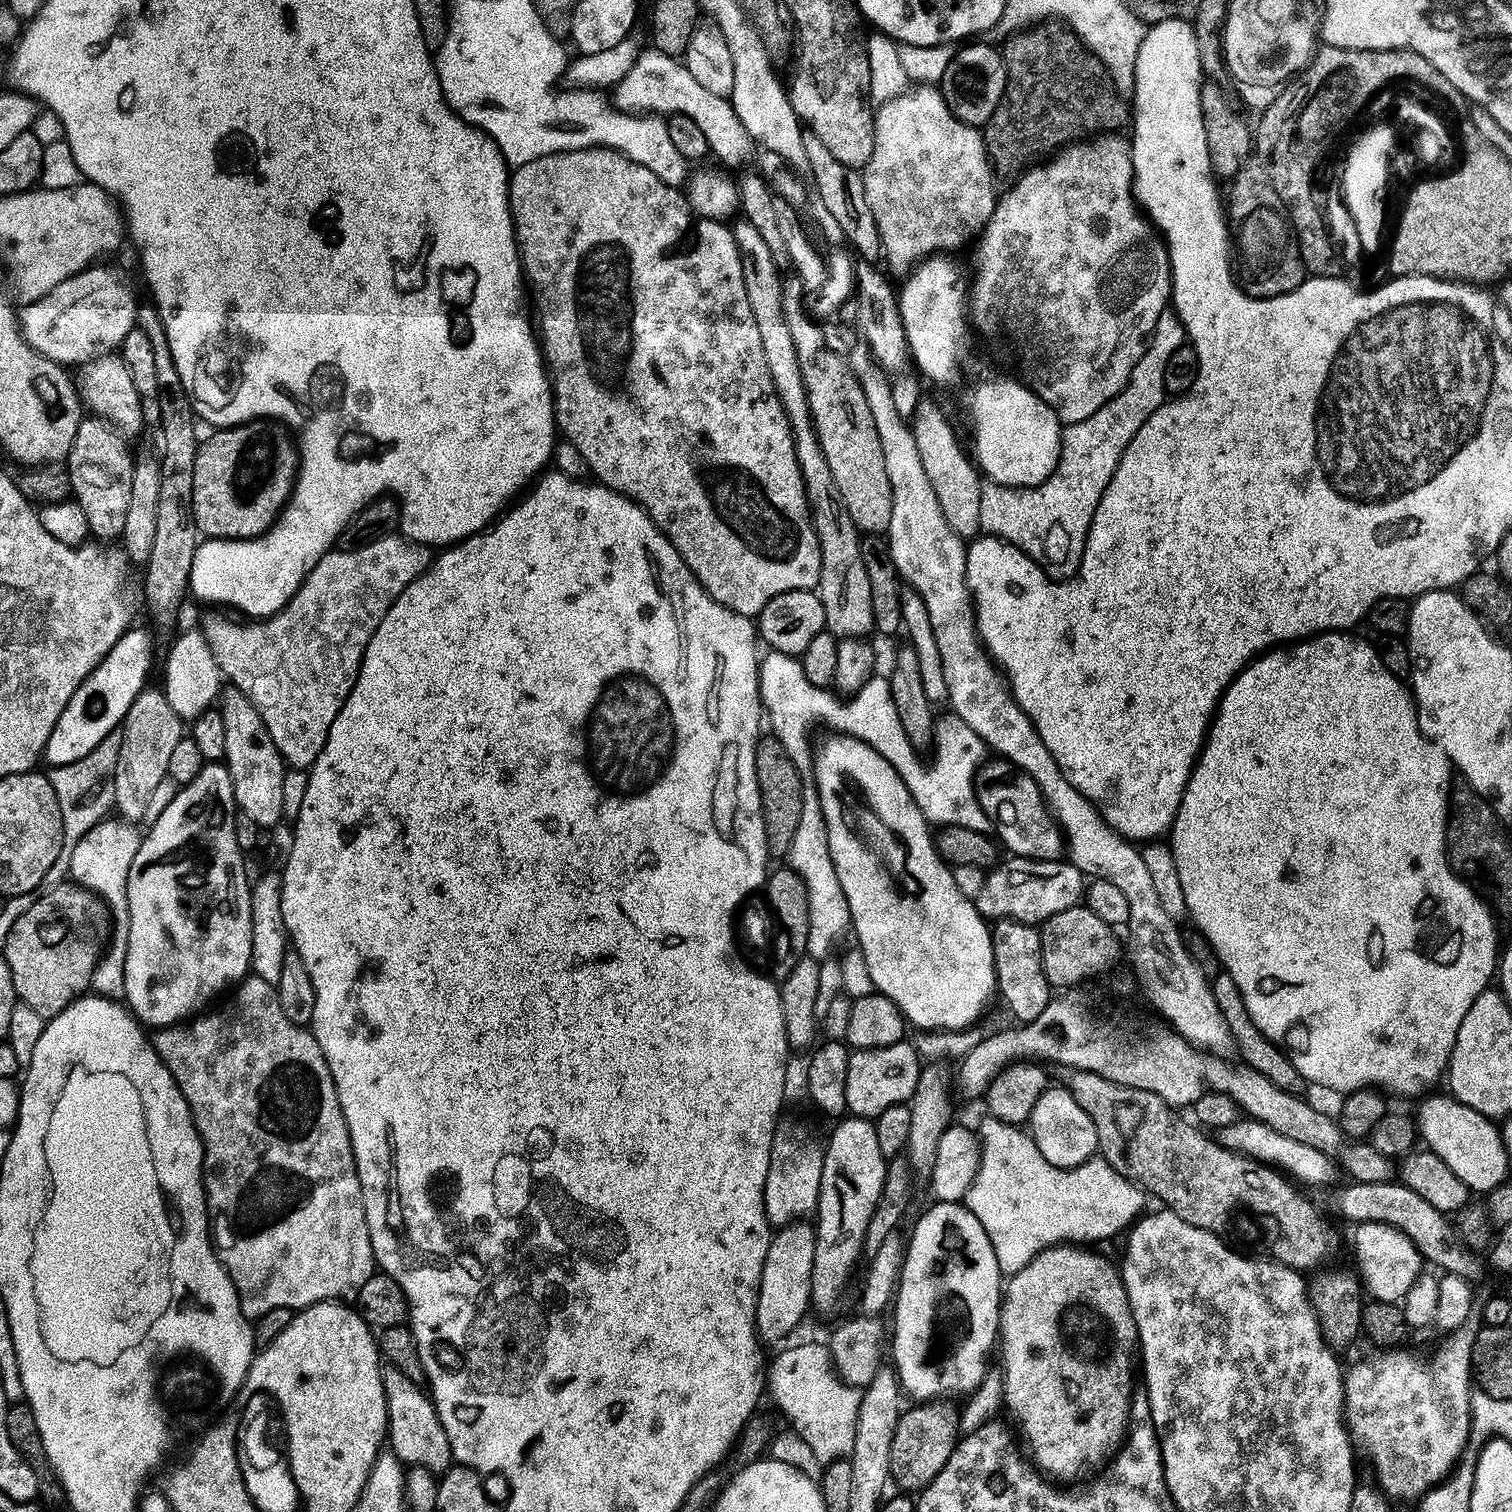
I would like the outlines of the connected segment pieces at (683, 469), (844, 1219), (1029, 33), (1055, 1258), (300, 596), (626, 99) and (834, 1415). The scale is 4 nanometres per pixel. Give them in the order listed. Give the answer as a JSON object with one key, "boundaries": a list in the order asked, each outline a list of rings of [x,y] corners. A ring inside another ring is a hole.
{"boundaries":[[[[583,148],[573,152],[555,152],[546,154],[542,158],[534,158],[525,164],[515,165],[514,171],[508,177],[508,204],[512,207],[512,222],[516,229],[516,246],[520,253],[520,262],[523,275],[532,283],[532,292],[536,295],[536,308],[540,311],[540,324],[538,320],[538,339],[542,345],[544,362],[548,365],[552,382],[552,403],[556,410],[556,422],[561,433],[566,435],[567,443],[572,444],[586,458],[588,471],[599,483],[605,484],[616,492],[629,496],[648,517],[664,533],[678,554],[686,562],[686,566],[694,574],[694,578],[706,589],[708,596],[714,602],[726,606],[732,612],[737,612],[749,618],[759,617],[762,606],[770,602],[783,592],[790,590],[812,590],[820,582],[820,543],[812,525],[812,514],[808,510],[808,495],[804,489],[804,479],[798,466],[798,458],[794,452],[792,441],[792,428],[788,425],[786,414],[782,410],[782,402],[774,388],[774,378],[770,374],[770,366],[766,362],[766,350],[762,348],[762,334],[758,332],[758,322],[754,320],[754,310],[750,308],[750,298],[746,298],[746,282],[742,282],[742,258],[738,254],[738,246],[734,242],[734,234],[727,223],[719,220],[706,220],[698,218],[688,203],[687,195],[677,185],[667,184],[646,166],[634,162],[623,152],[615,148]]],[[[844,1118],[826,1140],[824,1149],[824,1165],[820,1179],[820,1197],[816,1199],[814,1227],[816,1229],[816,1249],[814,1250],[814,1270],[812,1271],[811,1307],[820,1312],[832,1312],[840,1304],[840,1295],[856,1268],[856,1263],[864,1256],[864,1239],[866,1228],[870,1226],[870,1214],[878,1206],[878,1198],[882,1194],[884,1175],[888,1172],[888,1164],[884,1158],[875,1133],[873,1121],[859,1118]]],[[[1063,22],[1036,23],[1009,35],[1005,40],[1008,41],[1005,42],[1004,46],[1002,45],[1002,53],[1008,70],[1007,88],[992,115],[996,124],[989,120],[982,132],[984,146],[988,149],[988,158],[993,169],[1004,168],[1004,172],[1016,172],[1016,168],[1020,168],[1020,164],[1024,164],[1024,160],[1028,160],[1028,157],[1044,155],[1044,148],[1052,148],[1052,144],[1060,144],[1060,140],[1068,140],[1068,136],[1080,136],[1080,132],[1093,132],[1096,128],[1112,128],[1112,124],[1120,124],[1120,120],[1124,120],[1124,108],[1120,108],[1120,100],[1116,100],[1116,96],[1112,96],[1112,88],[1108,88],[1108,80],[1104,80],[1108,69],[1105,68],[1099,57],[1076,36],[1068,24]]],[[[1053,1246],[1044,1251],[1029,1262],[1018,1274],[1014,1274],[1007,1281],[1002,1292],[1000,1305],[1000,1334],[998,1337],[998,1356],[1005,1374],[1005,1390],[1003,1407],[1006,1412],[1016,1419],[1018,1427],[1024,1431],[1024,1440],[1032,1451],[1030,1460],[1033,1465],[1045,1477],[1053,1481],[1076,1480],[1087,1472],[1095,1473],[1103,1469],[1111,1461],[1112,1457],[1120,1451],[1126,1440],[1126,1433],[1130,1427],[1130,1413],[1132,1411],[1132,1360],[1138,1356],[1138,1341],[1136,1339],[1136,1323],[1132,1317],[1132,1311],[1128,1305],[1128,1295],[1124,1289],[1124,1280],[1120,1276],[1117,1265],[1111,1264],[1104,1256],[1096,1252],[1087,1252],[1084,1246]]],[[[389,534],[361,548],[328,552],[316,563],[314,570],[310,570],[310,574],[305,576],[304,581],[300,583],[296,593],[288,599],[288,605],[281,612],[276,612],[267,618],[252,618],[244,622],[248,624],[239,624],[238,621],[227,620],[224,616],[208,616],[205,618],[202,631],[210,650],[214,654],[216,664],[220,667],[221,677],[231,687],[236,688],[242,694],[246,694],[246,698],[252,703],[254,710],[258,710],[258,714],[262,718],[274,746],[280,752],[280,757],[282,757],[288,768],[311,769],[313,762],[322,750],[322,746],[326,746],[326,738],[330,726],[334,726],[334,718],[340,713],[346,698],[354,690],[362,666],[364,651],[374,634],[374,630],[378,630],[378,622],[382,622],[382,618],[386,618],[386,610],[390,610],[390,606],[394,606],[394,602],[402,594],[402,590],[406,590],[406,586],[410,586],[410,582],[414,582],[431,566],[433,559],[434,552],[429,545],[420,544],[417,540],[409,540],[403,534]]],[[[655,46],[641,51],[628,68],[628,73],[615,85],[613,105],[626,114],[681,115],[690,117],[702,130],[713,157],[732,168],[744,163],[752,154],[754,139],[736,116],[731,101],[702,86],[688,69],[687,63],[660,52]]],[[[804,1342],[782,1351],[773,1362],[771,1359],[766,1378],[768,1392],[769,1394],[771,1392],[773,1400],[780,1405],[789,1421],[789,1427],[808,1444],[822,1466],[851,1457],[857,1433],[858,1410],[863,1393],[859,1389],[845,1384],[836,1374],[832,1364],[831,1347],[827,1343]]]]}

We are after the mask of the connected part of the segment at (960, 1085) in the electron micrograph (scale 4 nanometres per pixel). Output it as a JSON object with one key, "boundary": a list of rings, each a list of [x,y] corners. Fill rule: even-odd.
{"boundary":[[[1040,1014],[1036,1020],[1015,1026],[1016,1028],[1006,1028],[1000,1030],[986,1038],[981,1037],[974,1048],[965,1055],[959,1063],[958,1076],[954,1078],[954,1090],[966,1100],[980,1099],[987,1093],[988,1084],[1003,1070],[1012,1063],[1034,1061],[1052,1064],[1056,1056],[1052,1056],[1052,1052],[1056,1052],[1056,1048],[1052,1048],[1052,1044],[1048,1044],[1048,1040],[1044,1040],[1044,1020],[1048,1020],[1048,1016]]]}

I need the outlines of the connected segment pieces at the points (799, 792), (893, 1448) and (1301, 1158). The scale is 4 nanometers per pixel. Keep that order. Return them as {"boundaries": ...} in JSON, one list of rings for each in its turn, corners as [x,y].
{"boundaries":[[[[771,734],[761,735],[760,742],[756,745],[756,777],[766,826],[768,855],[773,861],[780,862],[787,857],[794,842],[794,834],[798,834],[798,822],[806,795],[805,781],[794,762],[790,762],[790,754],[782,750],[782,742],[778,742],[778,738]]],[[[926,1402],[915,1405],[914,1410],[905,1409],[896,1423],[894,1439],[890,1446],[889,1477],[899,1491],[916,1494],[932,1484],[942,1466],[960,1440],[959,1419],[942,1404]]],[[[1241,1118],[1231,1126],[1219,1131],[1218,1139],[1224,1148],[1228,1148],[1238,1154],[1263,1165],[1273,1167],[1288,1175],[1293,1181],[1308,1186],[1320,1186],[1332,1181],[1336,1174],[1335,1163],[1320,1150],[1312,1146],[1305,1146],[1302,1142],[1296,1142],[1286,1135],[1278,1134],[1264,1123],[1257,1120]]]]}

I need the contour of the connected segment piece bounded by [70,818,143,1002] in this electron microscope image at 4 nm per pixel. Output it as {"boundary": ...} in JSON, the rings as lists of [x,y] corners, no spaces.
{"boundary":[[[105,818],[86,833],[74,853],[70,876],[85,888],[91,889],[109,906],[113,916],[113,935],[111,942],[100,957],[98,966],[91,976],[89,987],[98,996],[121,1001],[125,994],[125,962],[129,936],[129,900],[126,898],[126,882],[129,880],[130,863],[140,849],[142,834],[133,823],[122,818]]]}

